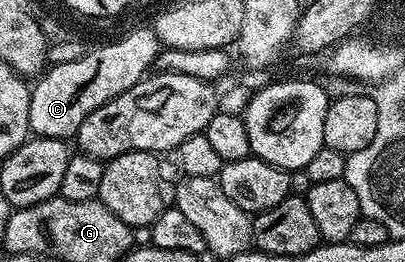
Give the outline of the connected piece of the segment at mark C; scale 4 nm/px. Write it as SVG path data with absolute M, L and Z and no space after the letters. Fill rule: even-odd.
M150 26L139 27L116 43L106 43L92 46L95 48L92 51L90 48L79 59L48 66L34 80L29 101L29 125L36 136L70 140L70 135L72 138L78 132L81 121L85 121L93 109L101 109L101 105L137 85L152 70L161 50L161 40Z

